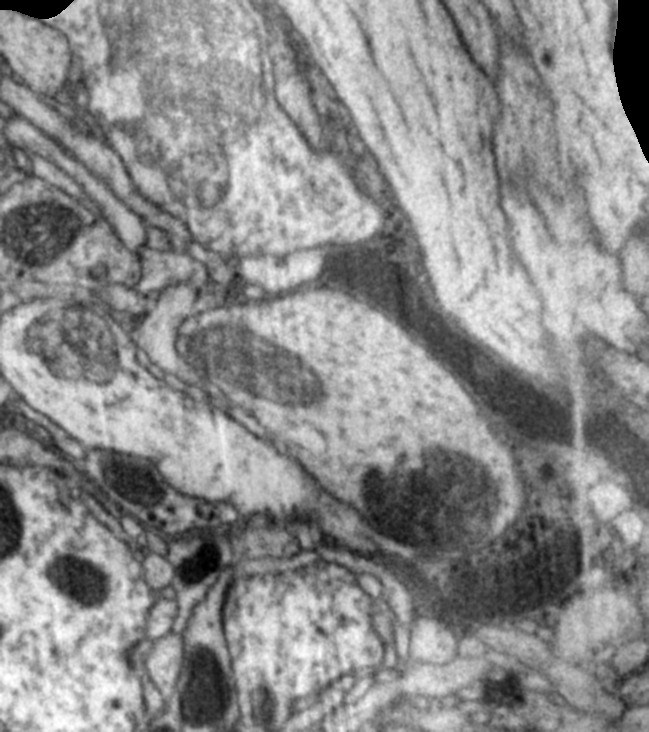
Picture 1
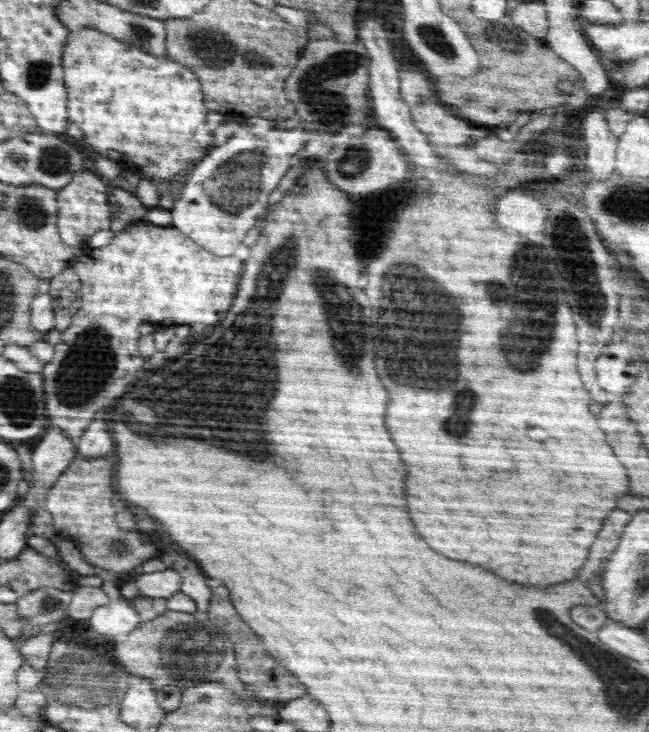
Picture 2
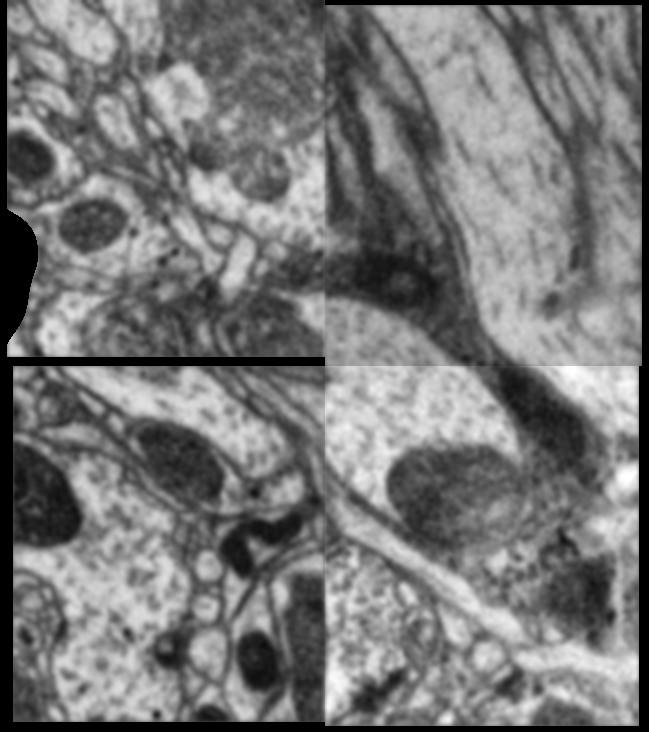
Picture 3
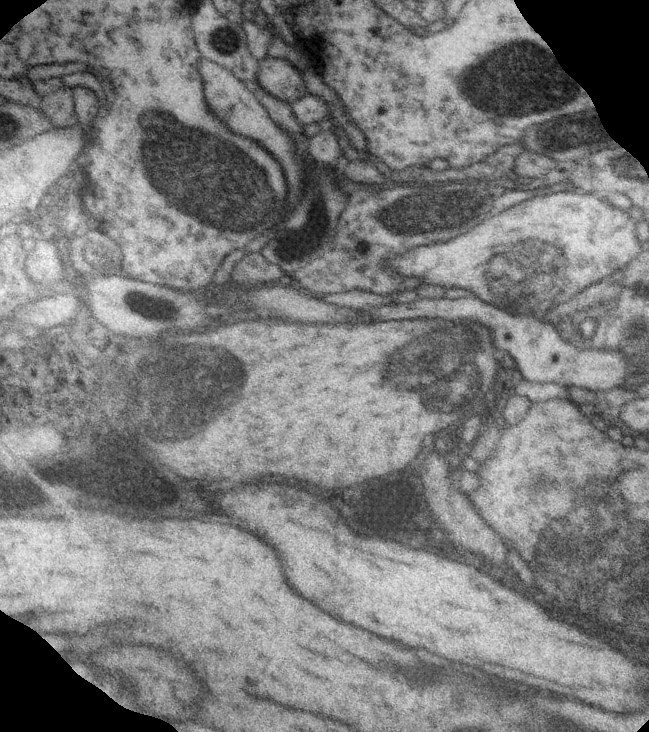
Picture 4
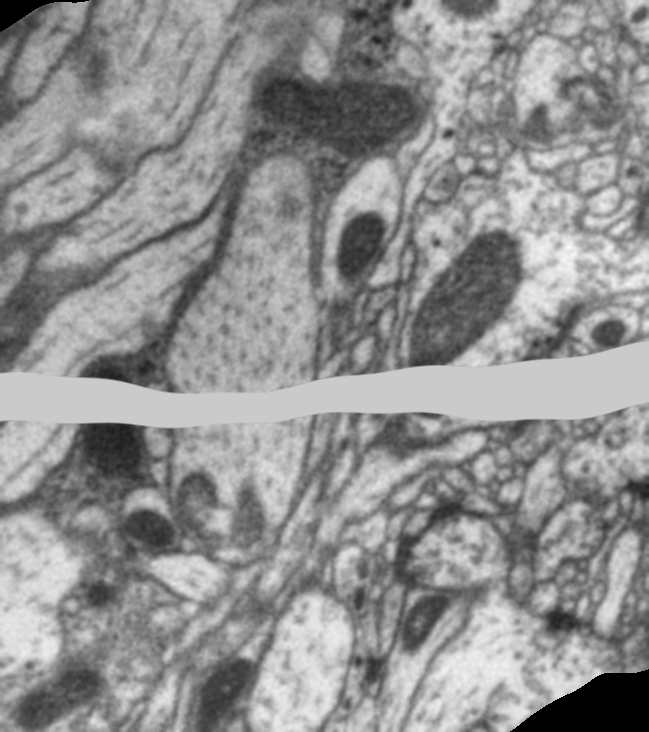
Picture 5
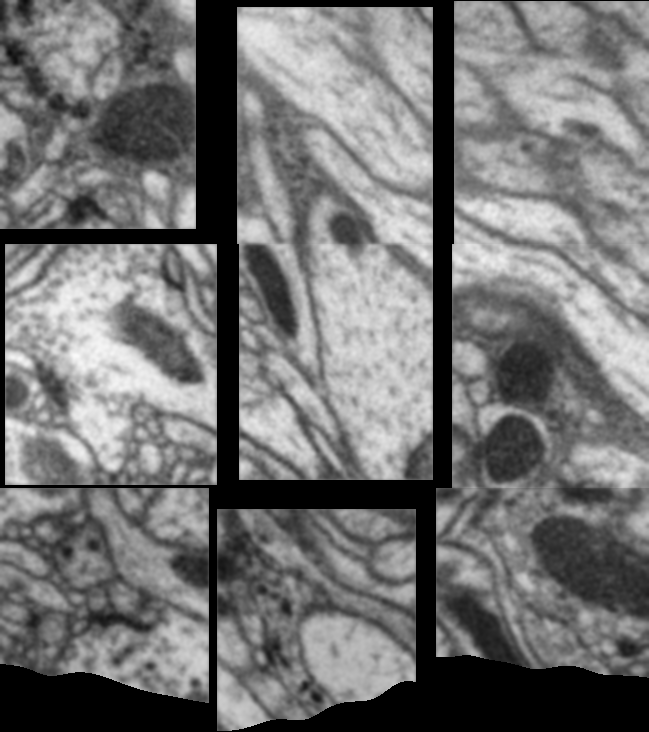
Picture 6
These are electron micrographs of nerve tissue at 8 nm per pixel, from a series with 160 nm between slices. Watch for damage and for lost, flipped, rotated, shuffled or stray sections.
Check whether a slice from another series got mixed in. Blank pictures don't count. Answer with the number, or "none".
2

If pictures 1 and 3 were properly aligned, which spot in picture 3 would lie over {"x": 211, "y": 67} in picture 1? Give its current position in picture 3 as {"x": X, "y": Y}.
{"x": 274, "y": 62}

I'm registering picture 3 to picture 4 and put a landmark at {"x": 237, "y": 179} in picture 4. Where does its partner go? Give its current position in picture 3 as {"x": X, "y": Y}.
{"x": 291, "y": 602}

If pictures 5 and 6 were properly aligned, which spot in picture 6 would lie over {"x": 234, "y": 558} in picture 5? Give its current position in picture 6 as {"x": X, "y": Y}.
{"x": 394, "y": 521}

